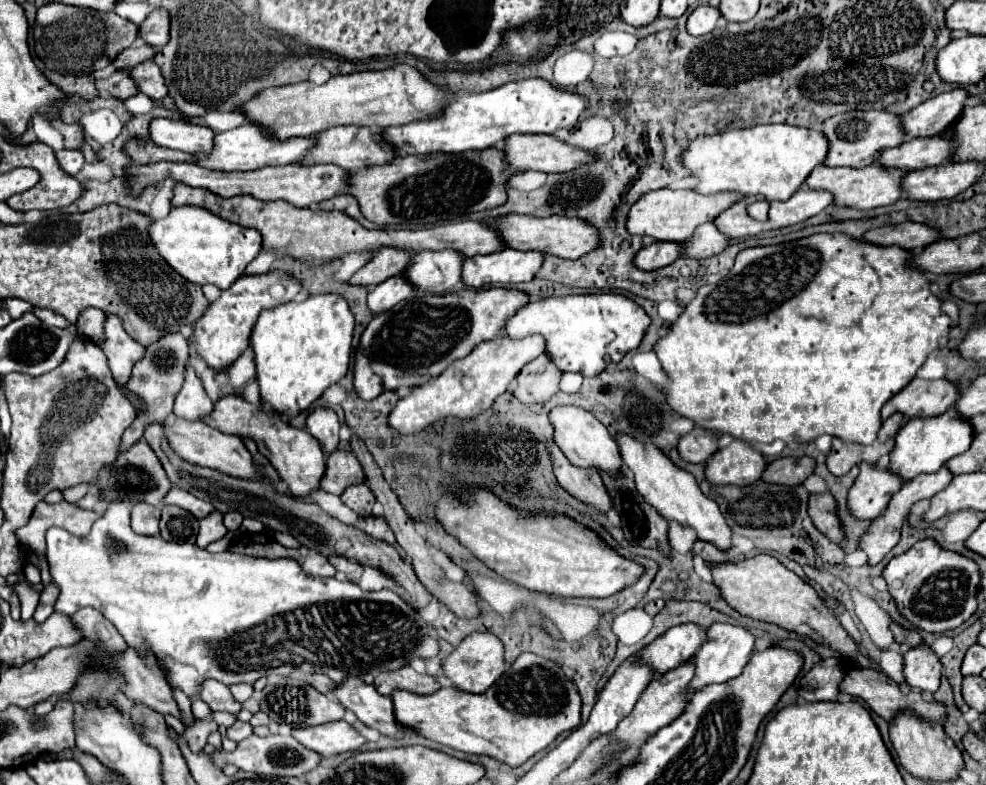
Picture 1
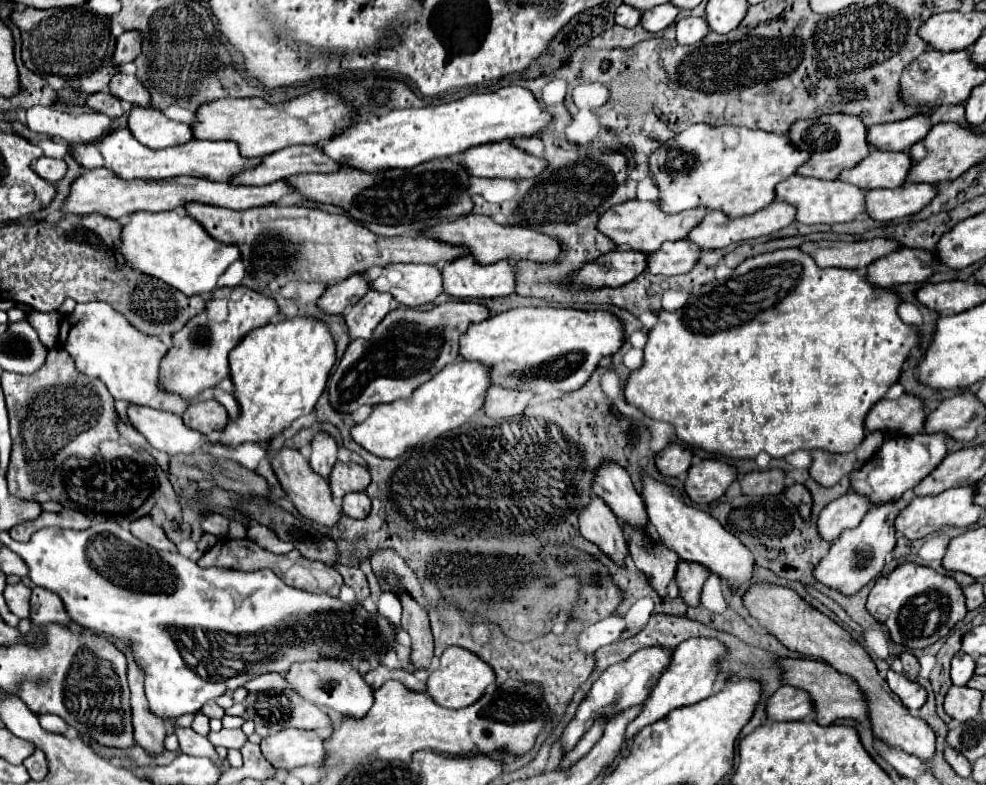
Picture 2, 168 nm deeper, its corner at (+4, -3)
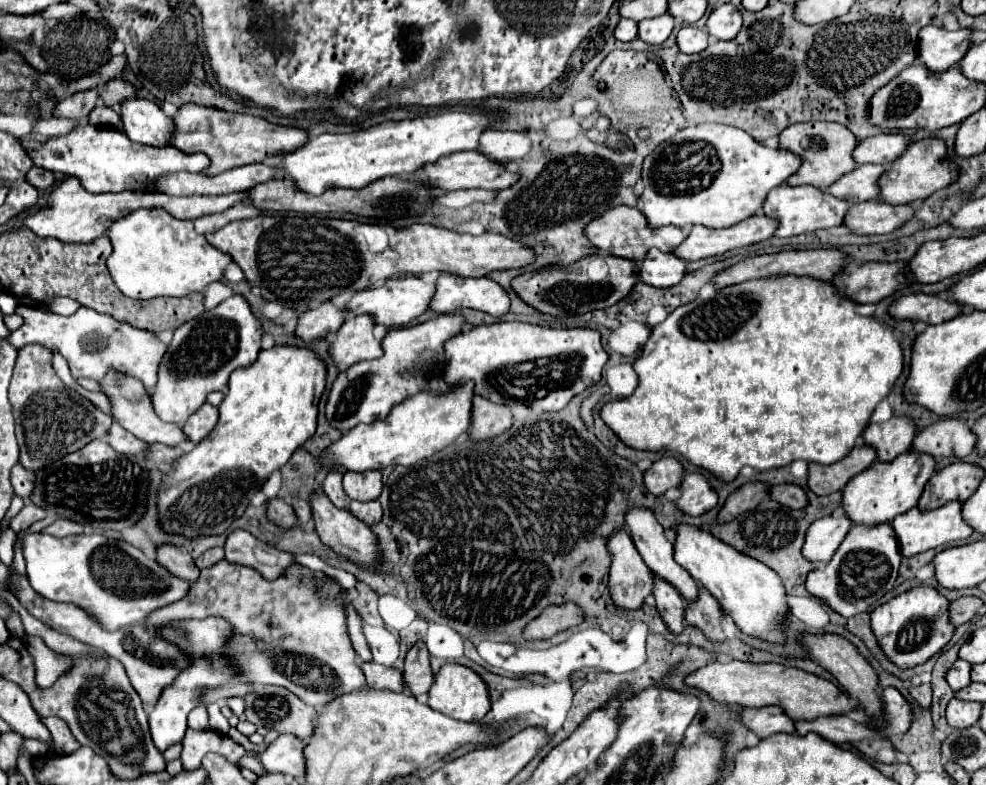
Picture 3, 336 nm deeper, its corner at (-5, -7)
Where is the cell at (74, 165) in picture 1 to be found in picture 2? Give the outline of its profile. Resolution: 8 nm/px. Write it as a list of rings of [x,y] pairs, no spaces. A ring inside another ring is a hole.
[[[40,157],[40,159],[34,163],[34,171],[36,171],[42,179],[46,179],[46,181],[50,181],[50,183],[58,183],[58,181],[62,181],[62,177],[66,175],[68,165],[66,165],[64,159]]]

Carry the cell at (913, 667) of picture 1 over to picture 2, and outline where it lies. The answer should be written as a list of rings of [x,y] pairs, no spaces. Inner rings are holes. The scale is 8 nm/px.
[[[888,671],[886,675],[886,681],[890,685],[890,689],[902,699],[904,707],[908,709],[916,709],[916,707],[922,707],[924,701],[926,701],[926,689],[914,681],[914,679],[908,679],[908,675],[904,673],[896,673],[896,671]]]

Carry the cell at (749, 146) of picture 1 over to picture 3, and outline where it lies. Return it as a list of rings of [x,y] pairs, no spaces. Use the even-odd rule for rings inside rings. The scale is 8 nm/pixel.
[[[693,125],[683,129],[683,133],[675,133],[667,141],[659,143],[643,163],[641,181],[645,185],[639,197],[639,209],[645,215],[649,227],[687,227],[687,225],[703,225],[709,229],[731,227],[755,213],[761,211],[761,205],[767,193],[785,183],[801,165],[801,159],[783,149],[767,149],[753,141],[745,131],[729,127],[729,125]]]

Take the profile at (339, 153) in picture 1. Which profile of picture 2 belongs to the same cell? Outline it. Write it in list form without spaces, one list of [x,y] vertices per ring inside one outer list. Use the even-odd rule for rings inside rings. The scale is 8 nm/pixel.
[[[294,145],[286,147],[282,151],[276,151],[272,155],[266,155],[264,161],[254,171],[244,171],[234,175],[232,183],[250,183],[250,185],[266,185],[280,179],[286,179],[290,175],[306,173],[306,171],[294,171],[294,169],[328,169],[328,171],[340,171],[338,163],[334,159],[326,159],[322,151],[318,151],[316,145]]]

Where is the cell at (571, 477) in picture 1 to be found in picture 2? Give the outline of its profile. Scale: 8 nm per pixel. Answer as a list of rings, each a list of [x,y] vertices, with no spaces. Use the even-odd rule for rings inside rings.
[[[600,497],[590,499],[590,503],[582,509],[578,525],[582,537],[596,543],[618,565],[624,565],[624,557],[628,555],[626,537],[618,525],[618,519],[614,519],[614,513],[602,503]]]

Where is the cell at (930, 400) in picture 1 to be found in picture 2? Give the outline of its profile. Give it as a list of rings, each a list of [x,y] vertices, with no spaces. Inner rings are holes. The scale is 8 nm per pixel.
[[[902,395],[894,401],[882,399],[878,401],[868,417],[866,417],[866,431],[884,431],[890,435],[916,435],[922,431],[926,423],[924,405],[916,395]]]

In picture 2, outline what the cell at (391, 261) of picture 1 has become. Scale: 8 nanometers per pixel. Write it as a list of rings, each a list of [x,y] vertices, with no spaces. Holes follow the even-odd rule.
[[[366,273],[350,275],[342,283],[330,285],[326,293],[318,299],[318,305],[326,313],[344,313],[348,305],[358,303],[362,295],[368,293],[368,289],[370,289],[370,279],[366,277]]]

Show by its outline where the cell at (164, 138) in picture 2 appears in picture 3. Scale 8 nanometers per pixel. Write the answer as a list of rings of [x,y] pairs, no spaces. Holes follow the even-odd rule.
[[[125,99],[121,103],[119,115],[123,121],[123,131],[131,141],[137,143],[165,147],[175,129],[171,119],[161,111],[161,107],[149,99]]]

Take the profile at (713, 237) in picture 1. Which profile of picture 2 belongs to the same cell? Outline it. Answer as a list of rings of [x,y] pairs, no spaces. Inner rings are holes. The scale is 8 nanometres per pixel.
[[[686,239],[668,241],[648,257],[648,271],[652,275],[688,273],[698,263],[700,253],[702,249],[694,247],[694,243],[686,243]]]

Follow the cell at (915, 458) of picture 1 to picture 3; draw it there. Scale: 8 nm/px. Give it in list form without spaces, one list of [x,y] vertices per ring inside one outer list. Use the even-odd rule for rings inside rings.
[[[901,453],[893,463],[873,463],[873,467],[855,475],[843,489],[841,507],[853,525],[879,525],[889,523],[895,515],[909,511],[917,505],[925,483],[935,473],[935,459],[931,455]]]

